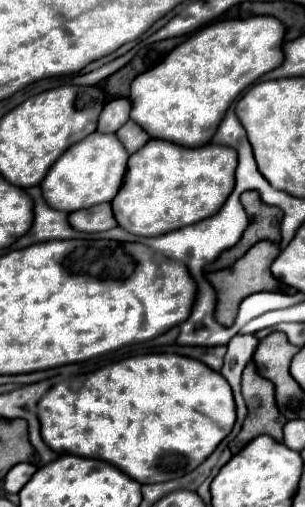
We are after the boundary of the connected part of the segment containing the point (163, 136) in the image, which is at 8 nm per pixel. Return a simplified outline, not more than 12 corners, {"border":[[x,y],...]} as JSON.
{"border":[[272,16],[212,22],[134,78],[132,120],[198,148],[284,60]]}

